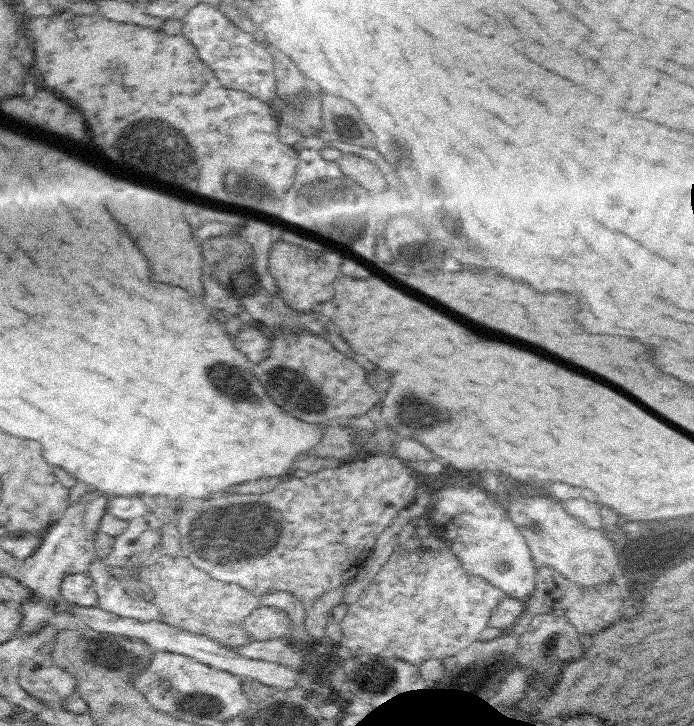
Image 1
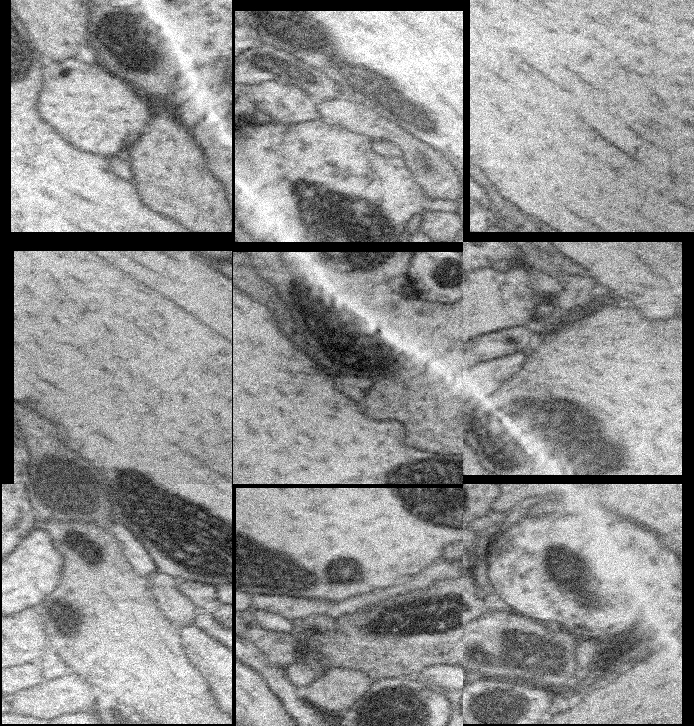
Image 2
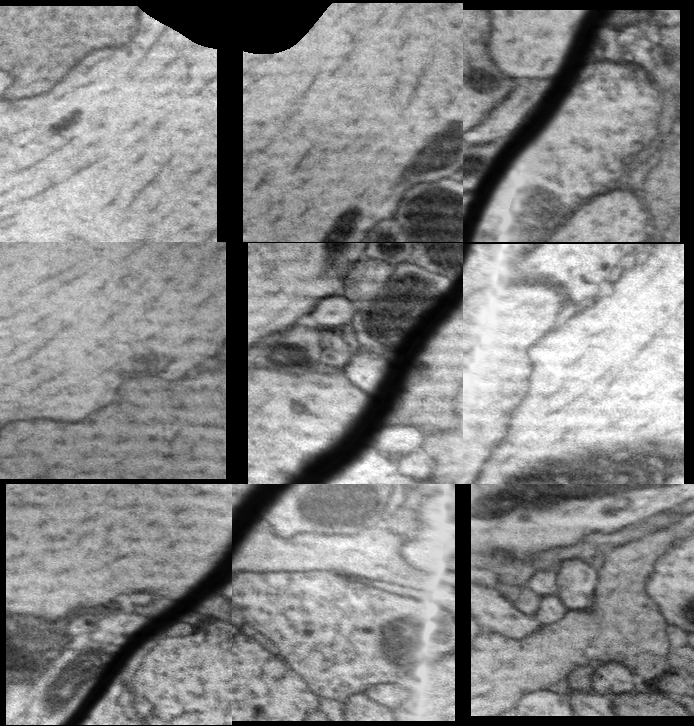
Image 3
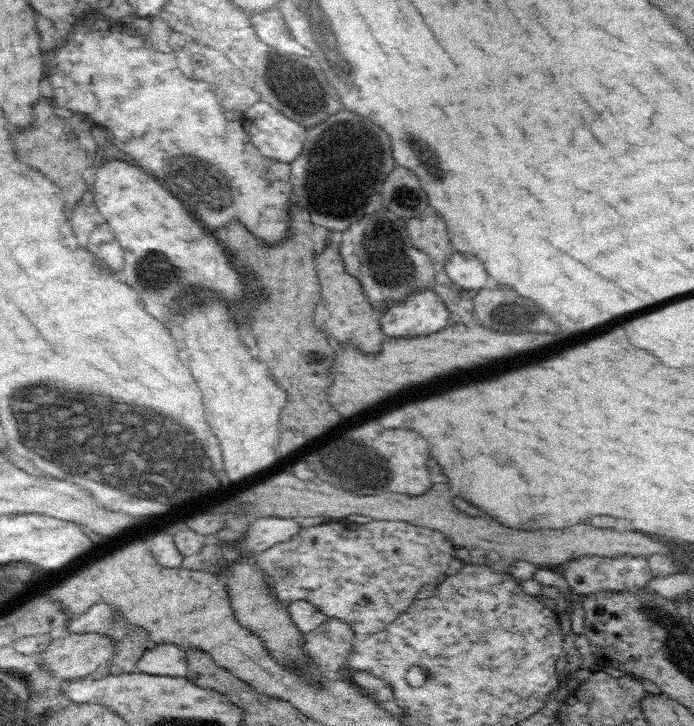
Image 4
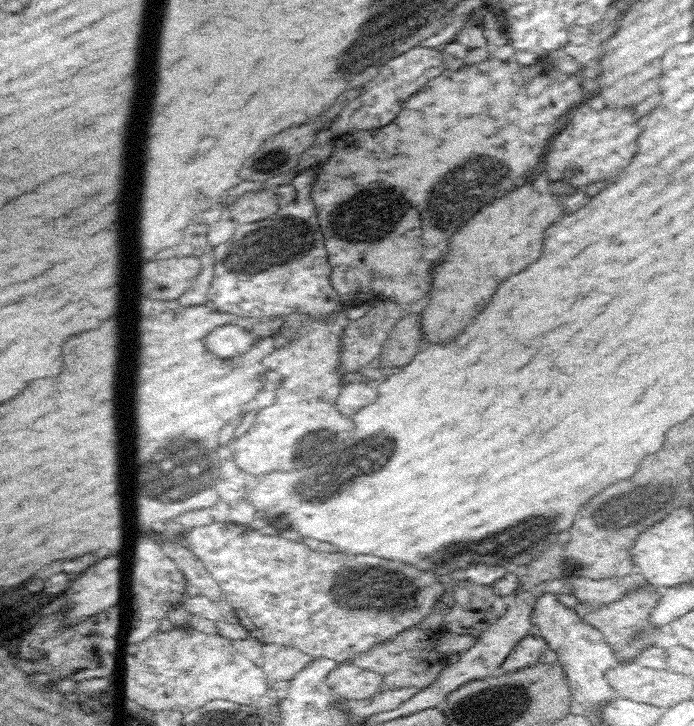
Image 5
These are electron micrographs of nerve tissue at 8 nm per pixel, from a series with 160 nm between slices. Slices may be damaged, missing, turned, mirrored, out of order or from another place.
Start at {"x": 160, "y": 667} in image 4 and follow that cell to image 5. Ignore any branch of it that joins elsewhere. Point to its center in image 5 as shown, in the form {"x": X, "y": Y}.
{"x": 483, "y": 659}

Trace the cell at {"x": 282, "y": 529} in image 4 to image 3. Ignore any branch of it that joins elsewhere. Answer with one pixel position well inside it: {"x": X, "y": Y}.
{"x": 490, "y": 607}

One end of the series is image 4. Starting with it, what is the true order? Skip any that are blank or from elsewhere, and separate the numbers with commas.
4, 3, 1, 5, 2

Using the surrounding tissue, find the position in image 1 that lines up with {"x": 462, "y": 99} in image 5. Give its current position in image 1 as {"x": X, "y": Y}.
{"x": 168, "y": 61}

